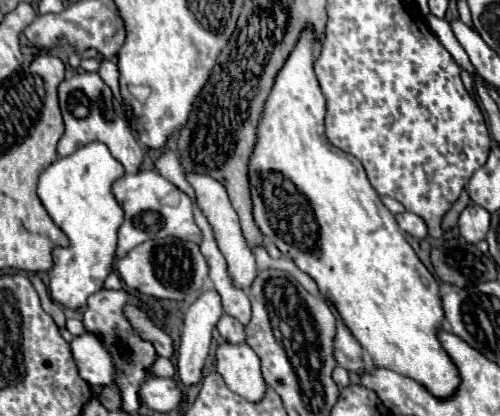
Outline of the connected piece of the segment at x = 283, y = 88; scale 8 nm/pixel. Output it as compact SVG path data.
M307 26L299 34L299 40L297 40L295 48L291 50L291 54L287 56L283 68L275 76L275 84L273 84L273 88L271 88L271 92L269 92L265 104L263 104L261 120L259 120L259 126L257 126L257 142L255 142L253 154L249 158L249 184L251 184L251 200L253 200L253 218L255 218L255 224L281 250L283 256L291 258L303 272L307 272L317 282L319 292L327 300L331 300L335 304L335 308L339 310L343 322L353 332L353 336L361 342L361 346L369 352L369 356L375 362L375 366L383 366L383 368L389 368L389 370L399 372L403 376L409 376L409 378L421 382L433 396L447 398L447 396L451 396L457 390L457 386L459 386L459 374L457 374L455 364L449 360L447 352L441 348L441 344L437 340L437 330L441 328L441 320L443 320L439 286L437 286L435 278L431 276L431 272L417 258L417 254L413 252L413 248L409 246L409 242L405 240L405 236L401 234L401 230L399 230L399 226L395 222L395 216L383 206L379 194L369 184L367 174L365 174L361 162L355 160L355 156L351 156L351 154L335 148L327 140L327 134L325 134L325 128L323 128L325 114L327 114L327 102L323 100L323 92L321 92L319 80L315 76L315 32L313 32L311 26Z

